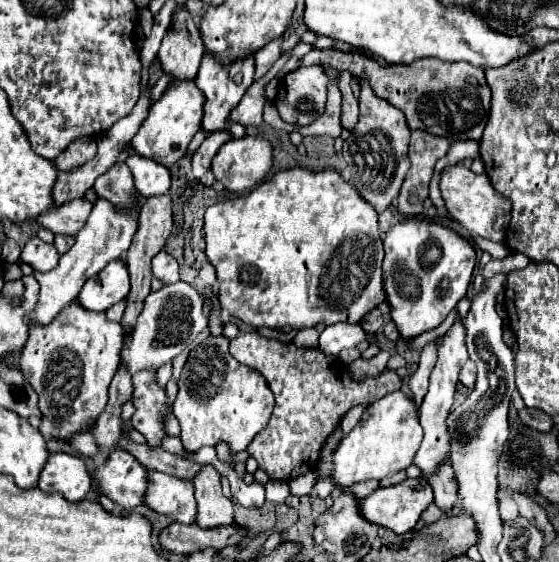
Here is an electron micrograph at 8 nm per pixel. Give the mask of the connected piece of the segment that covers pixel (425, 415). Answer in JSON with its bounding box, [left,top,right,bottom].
[414,319,468,479]

